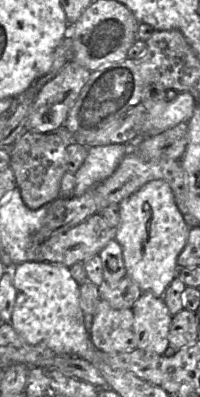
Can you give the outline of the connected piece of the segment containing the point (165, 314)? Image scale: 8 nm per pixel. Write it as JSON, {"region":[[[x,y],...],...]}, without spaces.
{"region":[[[142,292],[131,309],[136,347],[163,355],[169,346],[168,333],[173,316],[163,299],[150,292]]]}

